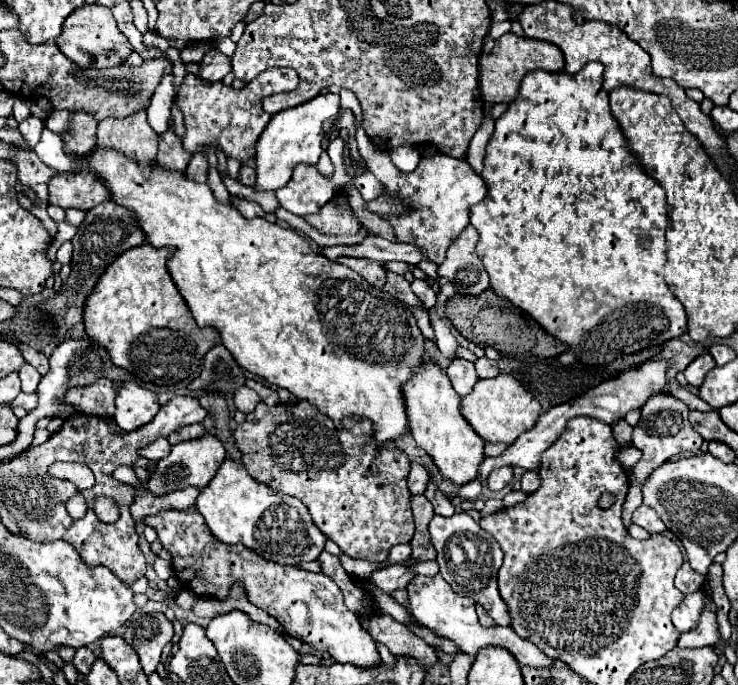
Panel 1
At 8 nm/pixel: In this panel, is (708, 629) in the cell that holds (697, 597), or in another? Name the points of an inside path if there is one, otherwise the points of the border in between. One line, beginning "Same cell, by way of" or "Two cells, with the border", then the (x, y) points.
Two cells, with the border (681, 633), (689, 632), (692, 628), (695, 628), (699, 624), (700, 614), (702, 613), (703, 605), (705, 602), (705, 595)

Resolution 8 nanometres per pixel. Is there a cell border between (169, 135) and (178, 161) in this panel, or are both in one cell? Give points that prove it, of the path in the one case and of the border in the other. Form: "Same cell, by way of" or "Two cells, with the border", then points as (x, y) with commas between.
Same cell, by way of (177, 148)

